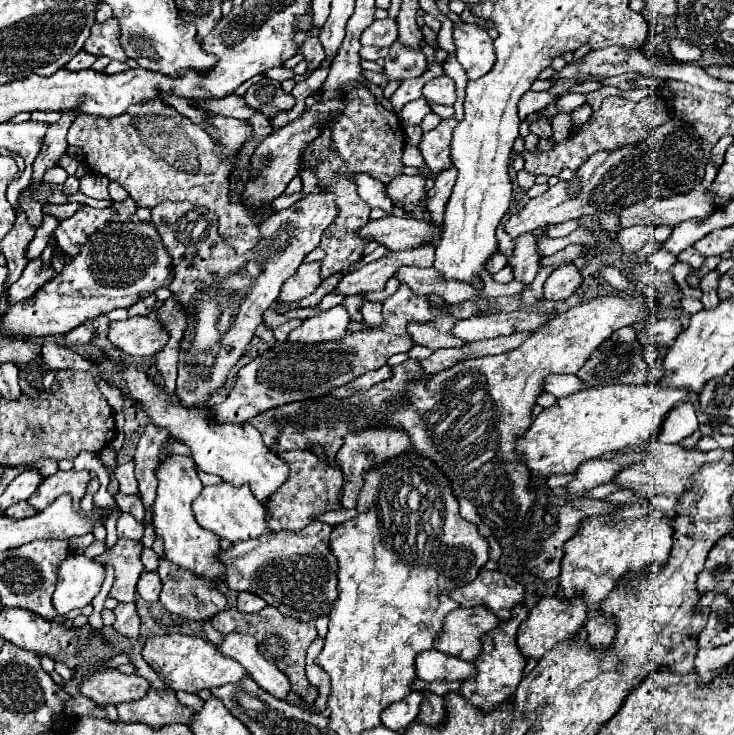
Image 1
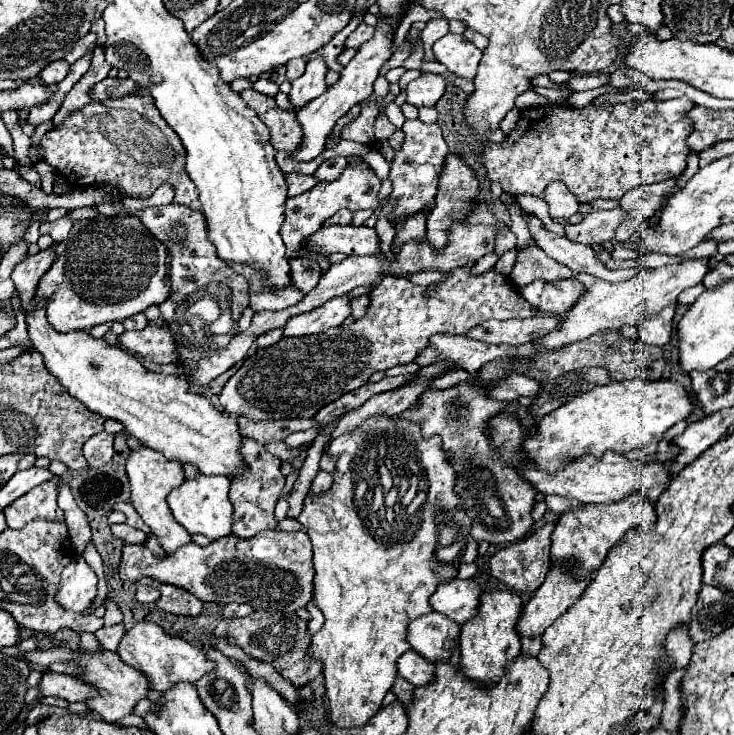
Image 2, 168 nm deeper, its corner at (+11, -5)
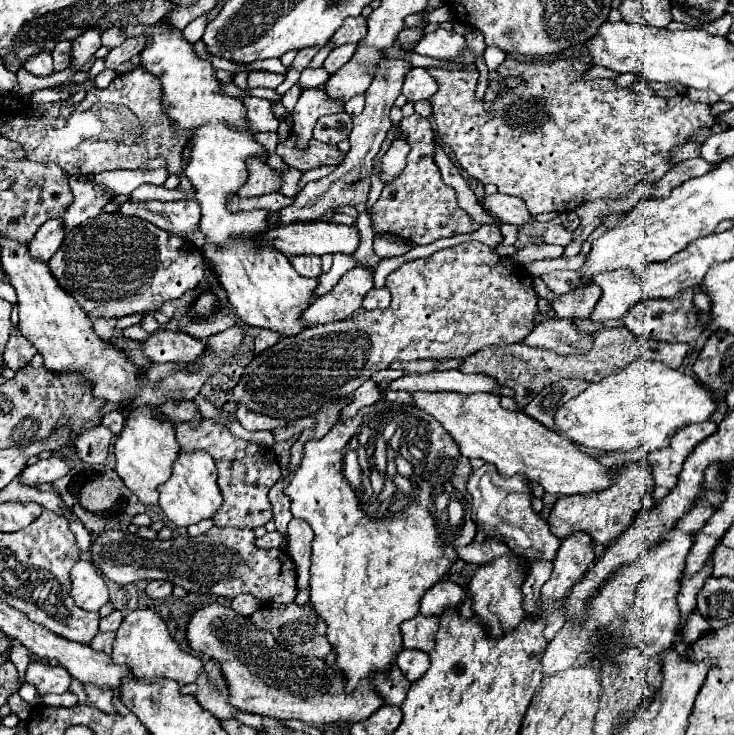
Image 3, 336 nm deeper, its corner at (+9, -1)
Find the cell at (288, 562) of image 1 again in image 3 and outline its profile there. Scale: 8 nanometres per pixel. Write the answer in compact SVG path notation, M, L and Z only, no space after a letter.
M213 526L203 536L179 536L171 540L145 540L129 532L109 530L93 542L89 554L91 562L121 586L139 580L167 580L187 592L215 594L229 600L249 592L259 602L277 604L289 604L297 596L295 562L281 548L259 548L253 530Z

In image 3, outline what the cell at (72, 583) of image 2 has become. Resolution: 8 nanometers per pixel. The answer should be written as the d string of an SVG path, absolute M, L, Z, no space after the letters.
M81 558L71 568L71 596L83 610L99 610L107 600L107 586L97 568Z

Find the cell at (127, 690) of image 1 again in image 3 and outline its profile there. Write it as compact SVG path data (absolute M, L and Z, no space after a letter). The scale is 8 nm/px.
M31 662L25 680L37 688L39 696L65 694L71 686L71 674L63 666L51 666L45 662Z

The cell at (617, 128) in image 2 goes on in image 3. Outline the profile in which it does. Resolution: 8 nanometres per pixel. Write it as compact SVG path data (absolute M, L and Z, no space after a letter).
M467 50L459 62L467 64L469 72L453 72L453 70L429 68L429 74L439 84L439 90L431 98L433 116L435 116L435 122L437 122L437 134L445 142L445 146L449 146L455 152L461 168L465 168L469 172L469 176L481 180L483 184L495 184L499 188L499 192L503 192L503 194L511 194L511 196L523 198L531 214L541 214L541 212L571 212L579 204L585 204L585 202L591 202L591 200L619 200L619 196L627 196L627 190L631 190L635 184L639 184L643 180L657 182L659 178L663 178L665 172L669 172L675 166L675 164L671 164L671 156L669 156L671 154L671 148L677 148L679 144L685 144L695 132L699 132L699 128L711 128L715 124L715 116L711 114L711 106L709 104L693 102L691 98L687 98L683 94L681 96L675 96L675 98L645 96L645 94L629 92L627 88L617 86L613 80L581 80L581 74L589 66L583 64L583 62L579 62L579 60L573 60L573 58L559 58L555 62L547 62L547 60L519 62L519 60L513 60L513 58L505 58L505 62L499 66L497 72L501 76L521 76L525 80L525 84L507 90L503 96L497 96L497 100L493 104L485 104L485 102L479 102L475 98L477 68L475 68L475 56L473 56L473 52Z

